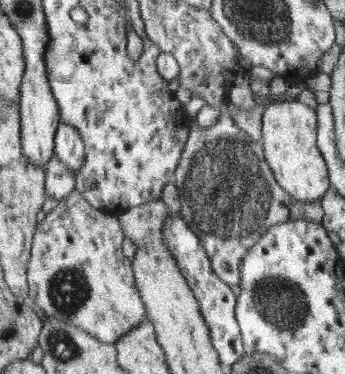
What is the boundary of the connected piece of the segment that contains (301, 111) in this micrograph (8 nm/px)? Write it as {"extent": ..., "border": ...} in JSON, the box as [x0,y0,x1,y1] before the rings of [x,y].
{"extent":[263,100,327,203],"border":[[[294,100],[269,102],[263,116],[264,153],[276,174],[277,182],[301,203],[319,202],[327,194],[327,171],[324,157],[316,147],[316,112],[313,108]]]}

